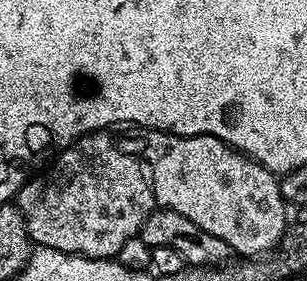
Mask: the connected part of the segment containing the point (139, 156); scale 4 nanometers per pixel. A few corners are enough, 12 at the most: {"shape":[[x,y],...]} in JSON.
{"shape":[[85,134],[21,186],[35,247],[117,259],[171,210],[254,260],[279,179],[216,136]]}

